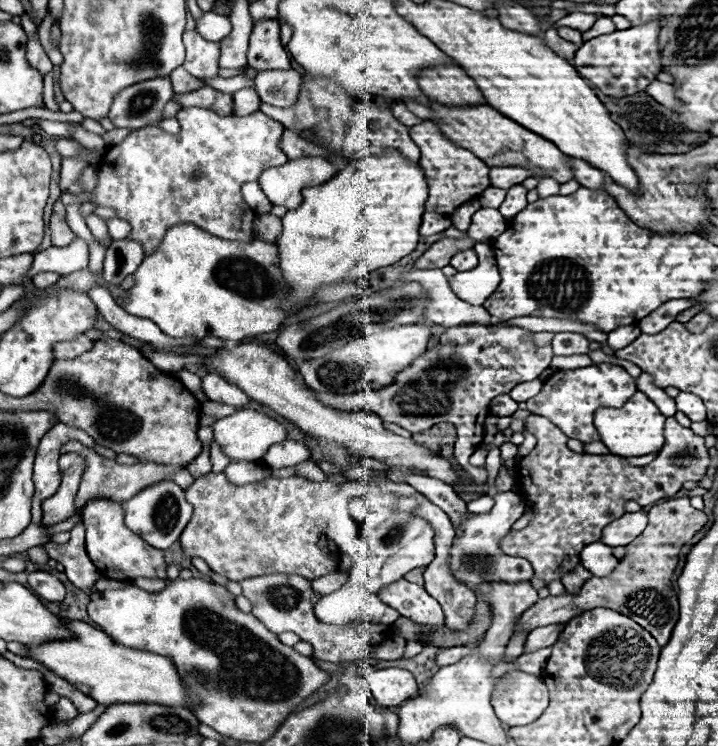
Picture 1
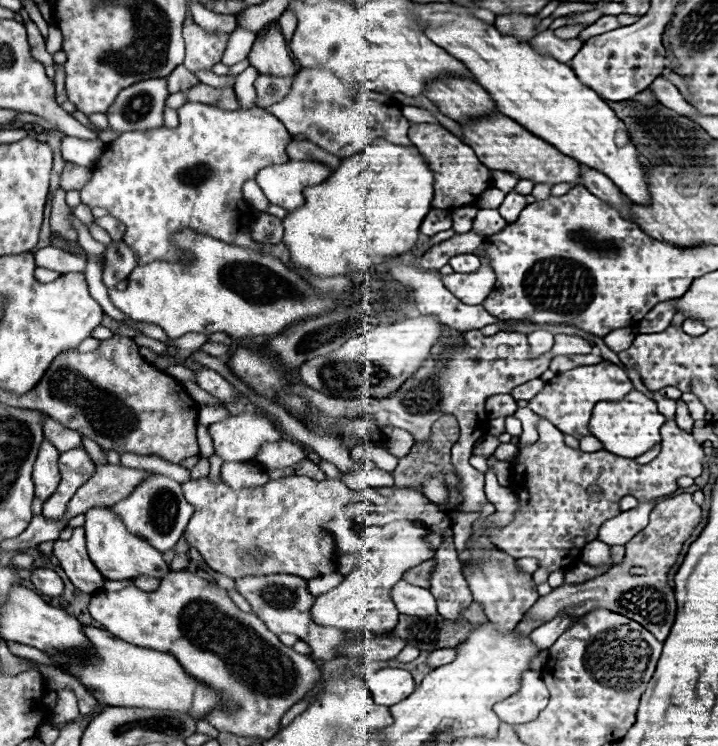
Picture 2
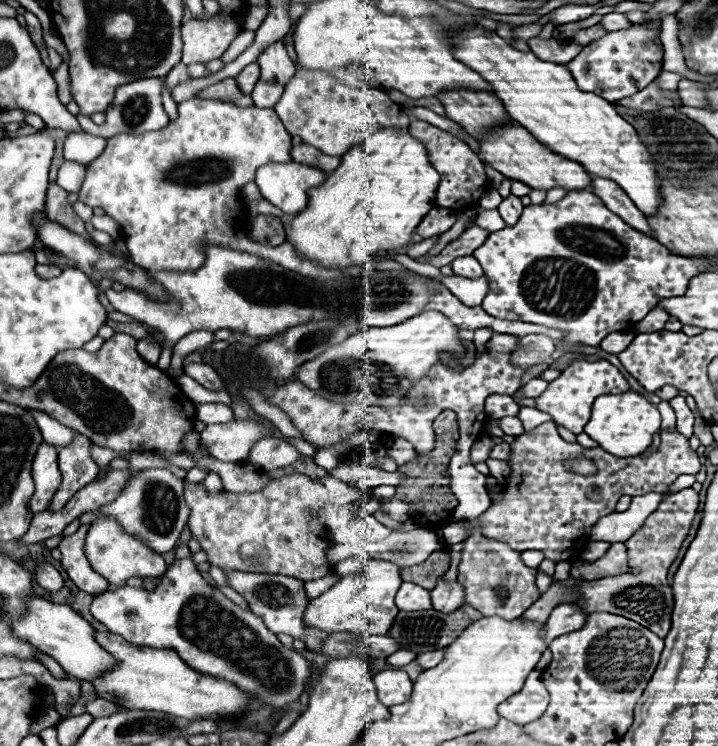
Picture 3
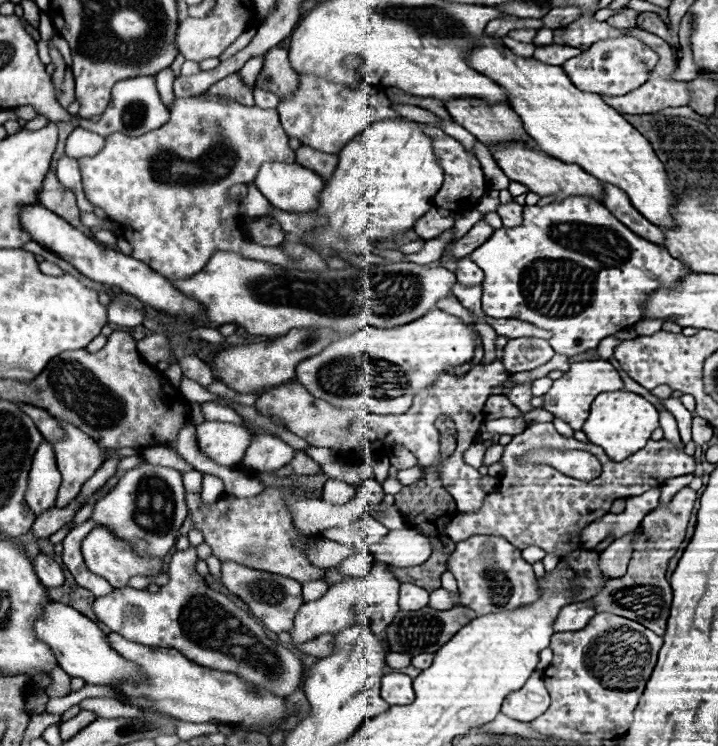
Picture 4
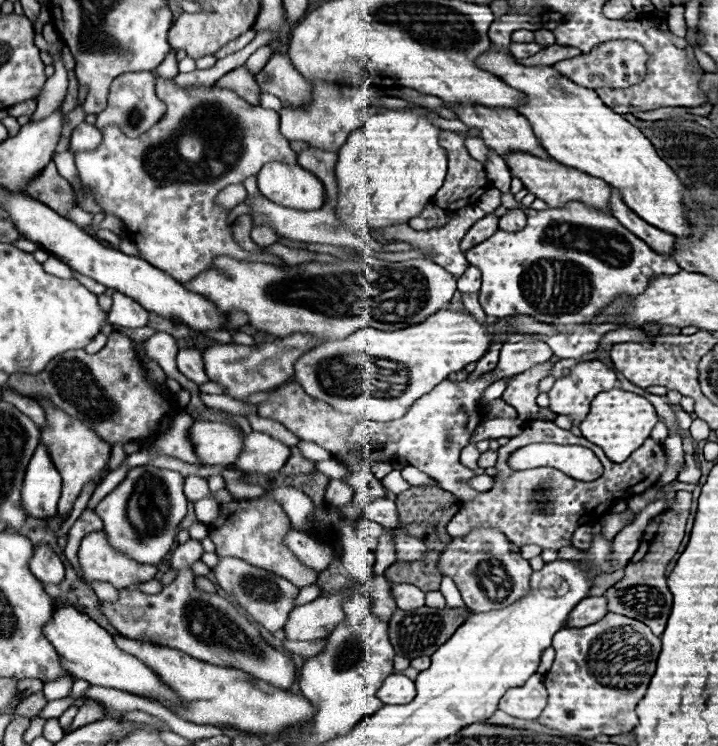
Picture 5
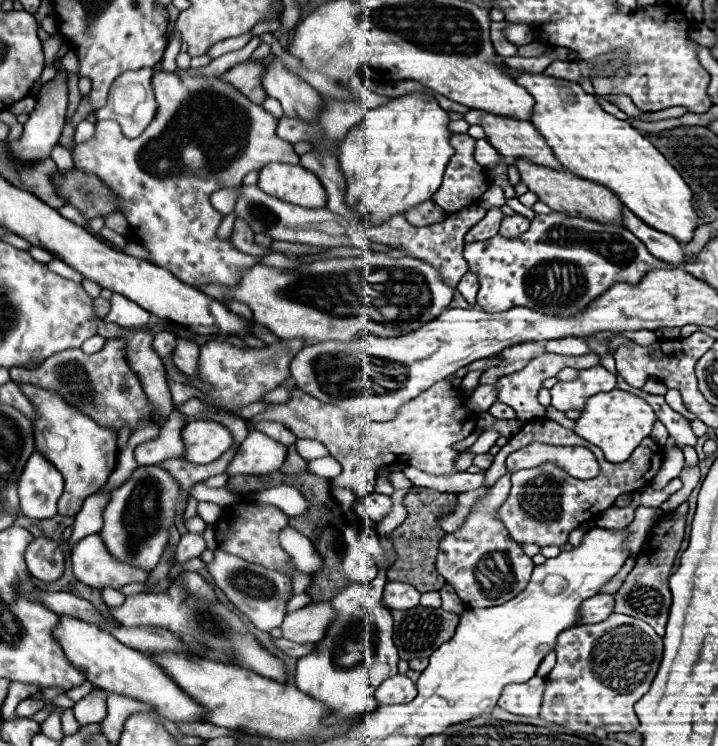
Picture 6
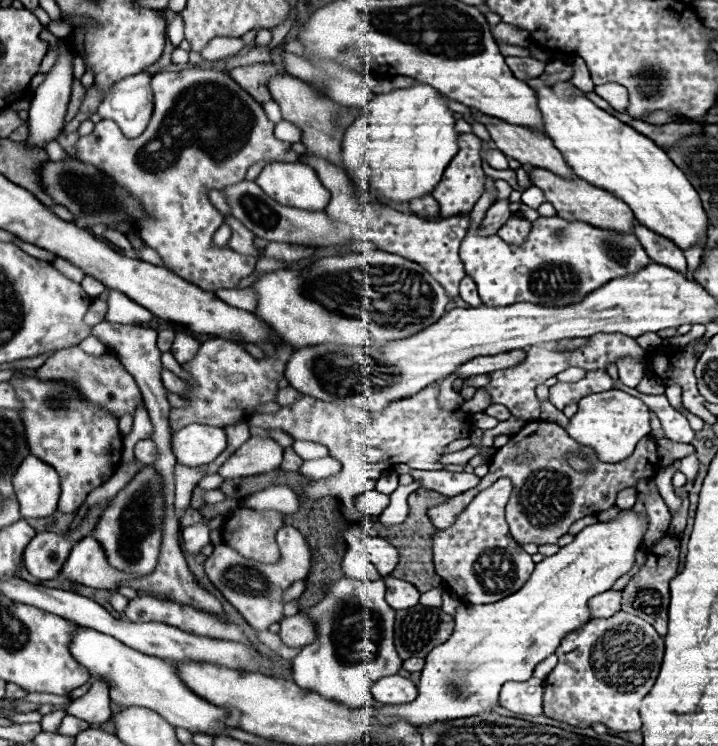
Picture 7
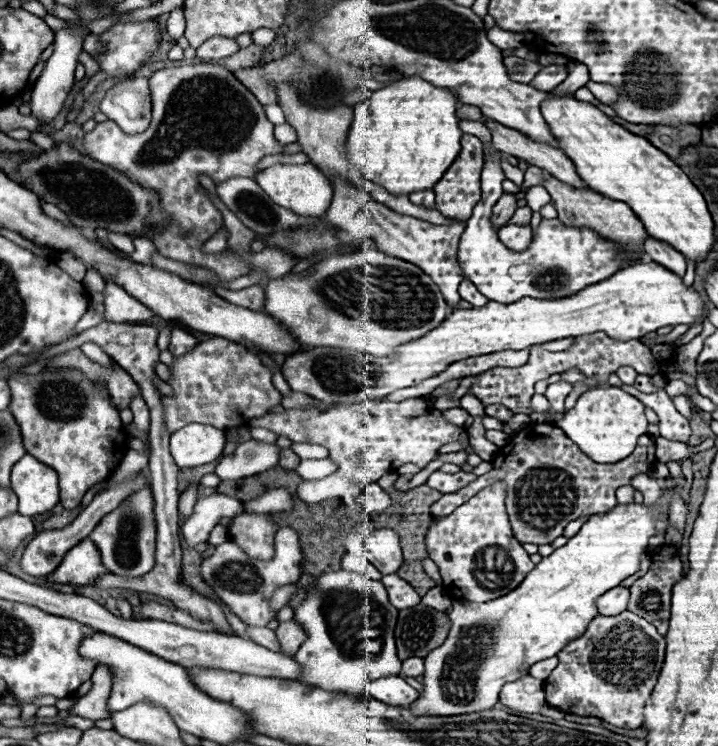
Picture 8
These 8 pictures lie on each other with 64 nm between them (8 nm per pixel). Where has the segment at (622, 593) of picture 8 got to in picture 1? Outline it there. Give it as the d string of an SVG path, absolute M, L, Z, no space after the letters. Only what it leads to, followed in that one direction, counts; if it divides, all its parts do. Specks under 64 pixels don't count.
M550 624L550 626L544 626L544 628L536 628L528 634L528 640L524 644L524 652L536 652L540 648L546 648L546 646L552 646L558 638L558 626L556 624Z

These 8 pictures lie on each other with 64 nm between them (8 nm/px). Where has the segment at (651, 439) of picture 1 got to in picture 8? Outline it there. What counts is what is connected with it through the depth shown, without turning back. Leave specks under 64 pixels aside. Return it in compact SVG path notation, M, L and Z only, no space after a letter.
M620 388L588 390L578 398L576 406L570 412L566 412L564 420L556 422L556 426L562 428L566 436L574 440L574 444L578 444L580 450L586 452L594 462L612 464L632 454L638 438L648 434L646 430L648 422L644 410L646 406L638 398L626 394Z

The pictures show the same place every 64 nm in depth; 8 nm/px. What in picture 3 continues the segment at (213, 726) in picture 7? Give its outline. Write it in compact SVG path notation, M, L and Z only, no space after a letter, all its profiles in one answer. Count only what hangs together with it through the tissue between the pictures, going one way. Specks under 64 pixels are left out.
M40 596L28 598L28 610L20 618L14 618L12 632L18 638L24 638L24 642L50 654L54 660L58 660L58 664L68 674L72 674L80 680L90 682L114 666L114 658L106 650L102 650L100 644L96 644L96 640L94 640L96 630L82 616L78 616L68 606L52 604Z

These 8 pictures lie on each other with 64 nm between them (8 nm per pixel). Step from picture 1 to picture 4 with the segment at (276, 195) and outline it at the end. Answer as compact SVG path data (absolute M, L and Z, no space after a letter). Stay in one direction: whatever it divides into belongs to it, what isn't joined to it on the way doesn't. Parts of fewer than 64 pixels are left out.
M266 162L258 170L254 184L272 206L296 212L312 212L324 188L324 180L316 172L296 162Z

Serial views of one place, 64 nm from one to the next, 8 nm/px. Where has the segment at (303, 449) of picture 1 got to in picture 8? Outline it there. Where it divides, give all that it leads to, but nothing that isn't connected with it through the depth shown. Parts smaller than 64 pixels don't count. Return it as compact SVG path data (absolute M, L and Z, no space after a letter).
M248 440L236 448L234 454L220 460L216 474L222 480L240 480L252 474L270 470L280 460L280 448L276 444Z

